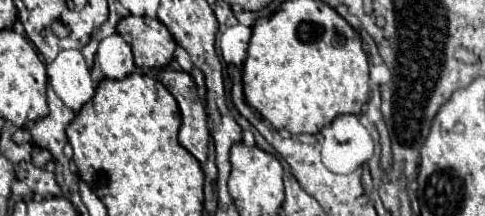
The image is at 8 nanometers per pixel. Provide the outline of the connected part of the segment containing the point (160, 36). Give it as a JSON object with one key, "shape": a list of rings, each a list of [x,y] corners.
{"shape":[[[126,16],[116,30],[130,44],[136,66],[164,68],[174,58],[174,36],[158,18]]]}

